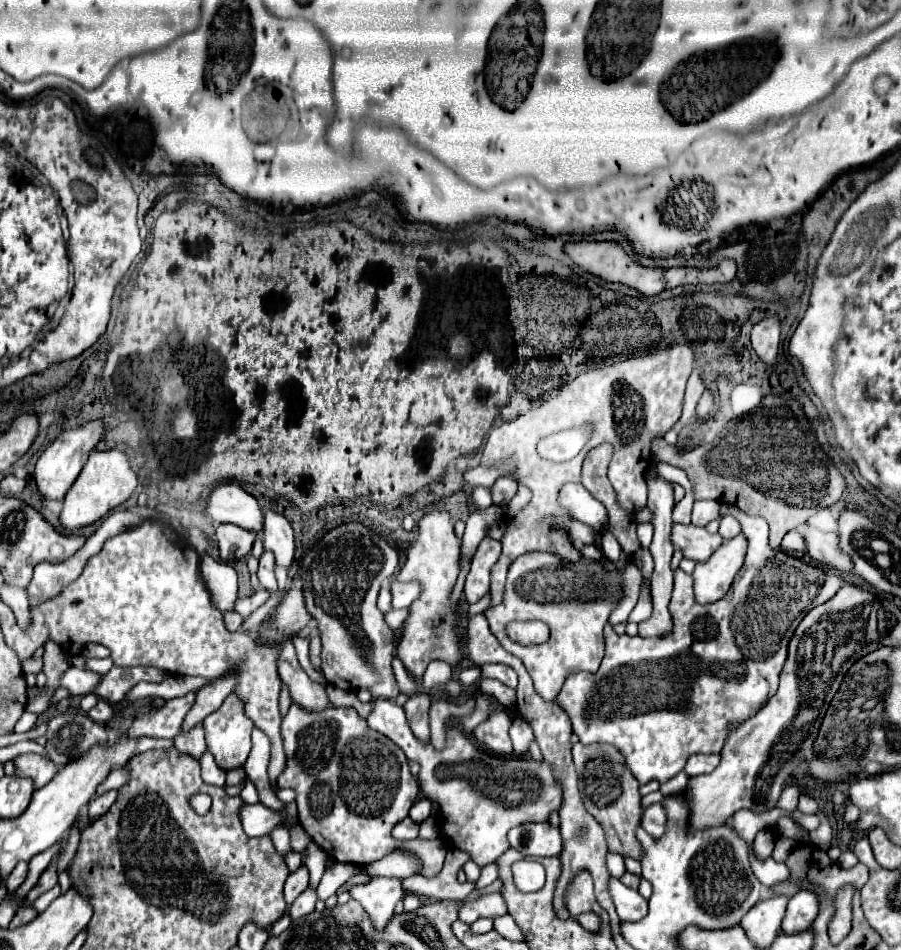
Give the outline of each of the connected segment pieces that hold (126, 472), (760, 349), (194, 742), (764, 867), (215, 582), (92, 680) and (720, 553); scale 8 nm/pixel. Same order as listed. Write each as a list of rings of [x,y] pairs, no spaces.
[[[111,448],[103,452],[93,450],[81,474],[77,476],[75,484],[65,494],[65,504],[61,510],[61,524],[69,530],[93,524],[95,520],[103,518],[111,508],[127,502],[127,498],[133,494],[135,488],[137,488],[137,474],[133,472],[129,458],[123,450],[119,448]]]
[[[777,316],[759,320],[751,330],[751,344],[763,364],[775,368],[779,362],[779,332],[781,322]]]
[[[197,724],[193,726],[189,732],[181,732],[177,734],[177,738],[173,738],[175,748],[179,752],[187,752],[195,758],[201,758],[201,754],[207,750],[207,742],[205,742],[205,726]]]
[[[751,850],[751,866],[753,866],[753,872],[755,876],[759,878],[761,884],[765,886],[773,886],[777,882],[783,882],[789,878],[789,868],[781,862],[775,862],[773,858],[767,858],[767,860],[757,860],[753,856],[753,850]]]
[[[207,552],[201,554],[201,576],[203,582],[211,594],[211,602],[221,612],[231,612],[235,608],[235,602],[239,598],[237,594],[237,572],[215,558],[211,558]]]
[[[81,670],[65,672],[61,674],[59,680],[59,688],[67,688],[71,694],[79,694],[79,696],[95,692],[95,684],[97,684],[97,674],[87,674]]]
[[[737,534],[735,538],[725,540],[723,546],[719,546],[709,560],[697,562],[693,570],[695,578],[693,588],[697,602],[701,604],[717,602],[727,594],[735,574],[743,566],[745,552],[747,552],[747,538],[745,534]]]

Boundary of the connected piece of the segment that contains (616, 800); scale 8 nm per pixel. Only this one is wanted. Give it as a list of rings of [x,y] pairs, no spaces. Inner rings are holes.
[[[573,744],[573,760],[579,774],[579,786],[585,808],[595,816],[595,820],[603,826],[607,846],[611,852],[619,852],[623,856],[633,856],[641,860],[641,842],[635,832],[641,826],[641,794],[639,782],[625,766],[625,758],[621,758],[619,750],[609,744]]]

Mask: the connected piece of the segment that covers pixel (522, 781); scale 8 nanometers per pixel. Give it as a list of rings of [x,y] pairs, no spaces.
[[[377,700],[367,724],[393,740],[409,760],[421,764],[419,786],[431,802],[439,804],[445,844],[467,852],[479,866],[495,862],[509,848],[507,832],[513,826],[547,822],[553,810],[561,810],[563,788],[547,762],[485,752],[459,726],[447,728],[445,748],[437,750],[431,742],[423,742],[413,734],[405,710],[391,700]]]

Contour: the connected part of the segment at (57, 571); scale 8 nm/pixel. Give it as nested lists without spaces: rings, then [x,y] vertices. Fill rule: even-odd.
[[[85,548],[77,550],[77,554],[73,554],[73,558],[53,564],[53,562],[39,562],[35,566],[33,578],[27,586],[27,596],[29,596],[29,604],[37,606],[53,596],[57,596],[67,584],[71,584],[83,570],[83,566],[87,564],[87,560],[93,554],[89,554]]]

